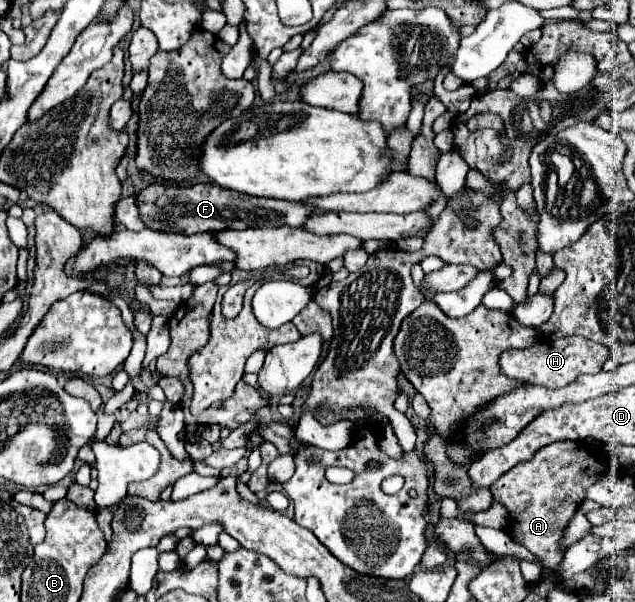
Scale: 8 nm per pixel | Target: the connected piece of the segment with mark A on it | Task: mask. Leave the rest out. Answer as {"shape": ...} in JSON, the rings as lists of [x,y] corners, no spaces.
{"shape":[[[565,440],[565,442],[553,442],[553,444],[545,446],[545,448],[541,448],[531,460],[521,462],[515,468],[511,468],[509,472],[505,472],[489,488],[491,494],[493,494],[493,500],[499,502],[509,510],[509,518],[513,520],[511,522],[511,538],[513,538],[513,542],[525,546],[545,566],[551,566],[551,568],[559,566],[559,562],[563,558],[563,552],[559,550],[561,548],[563,530],[569,524],[571,516],[577,512],[579,504],[585,500],[587,486],[591,486],[607,470],[609,460],[599,460],[599,466],[595,466],[595,464],[597,464],[597,458],[589,460],[587,458],[587,450],[581,444],[575,444],[575,442],[569,442],[569,440]]]}

